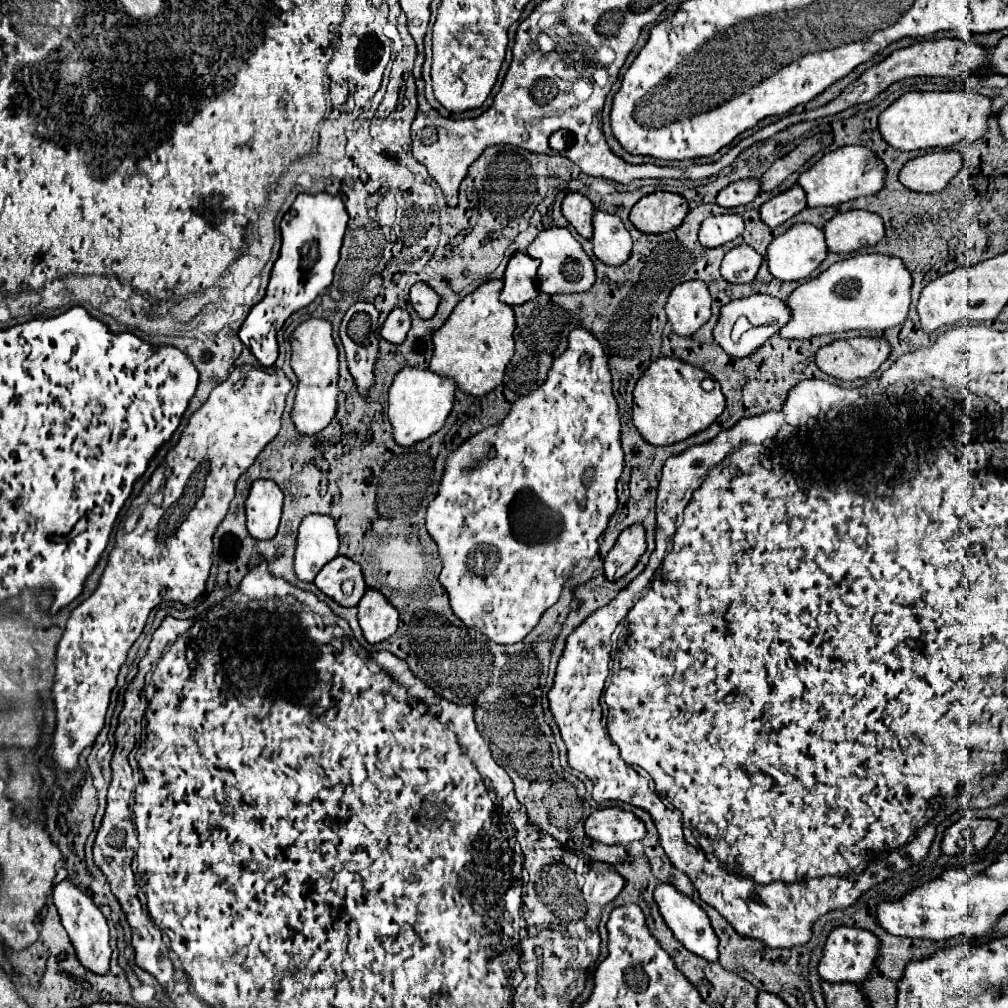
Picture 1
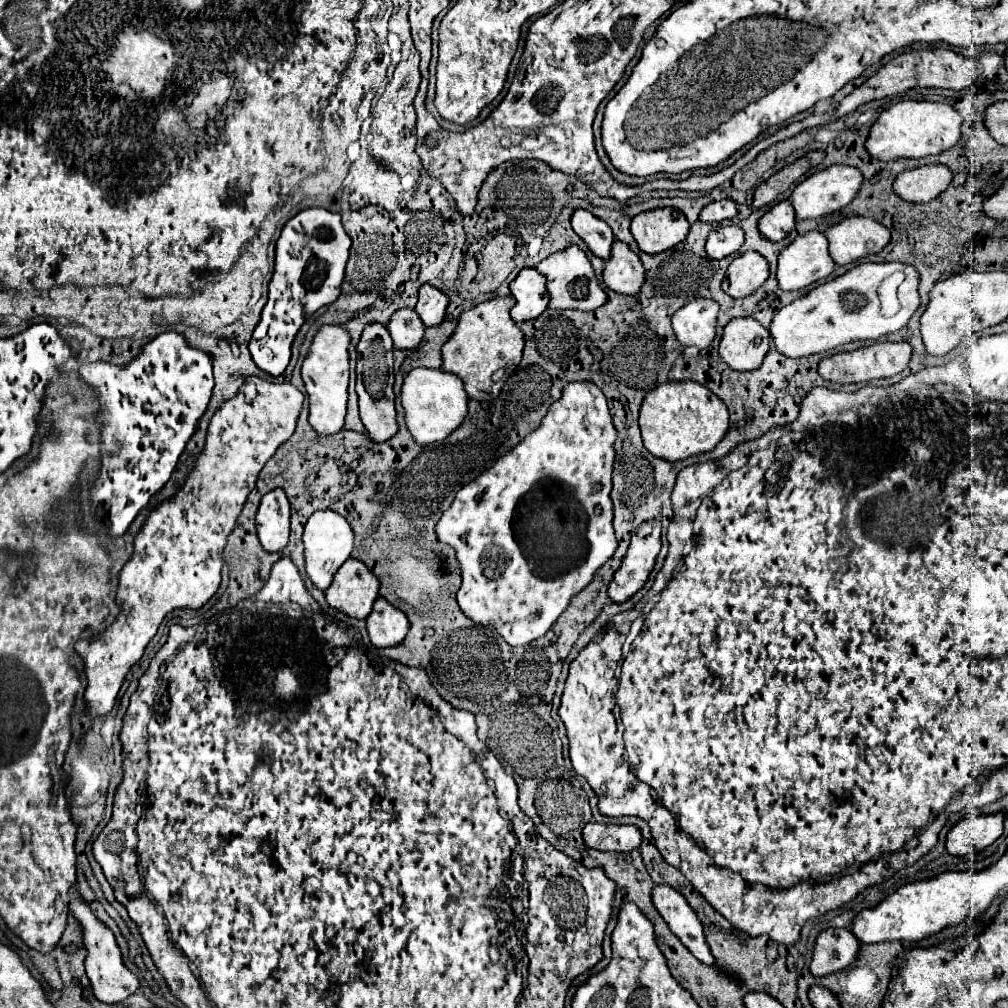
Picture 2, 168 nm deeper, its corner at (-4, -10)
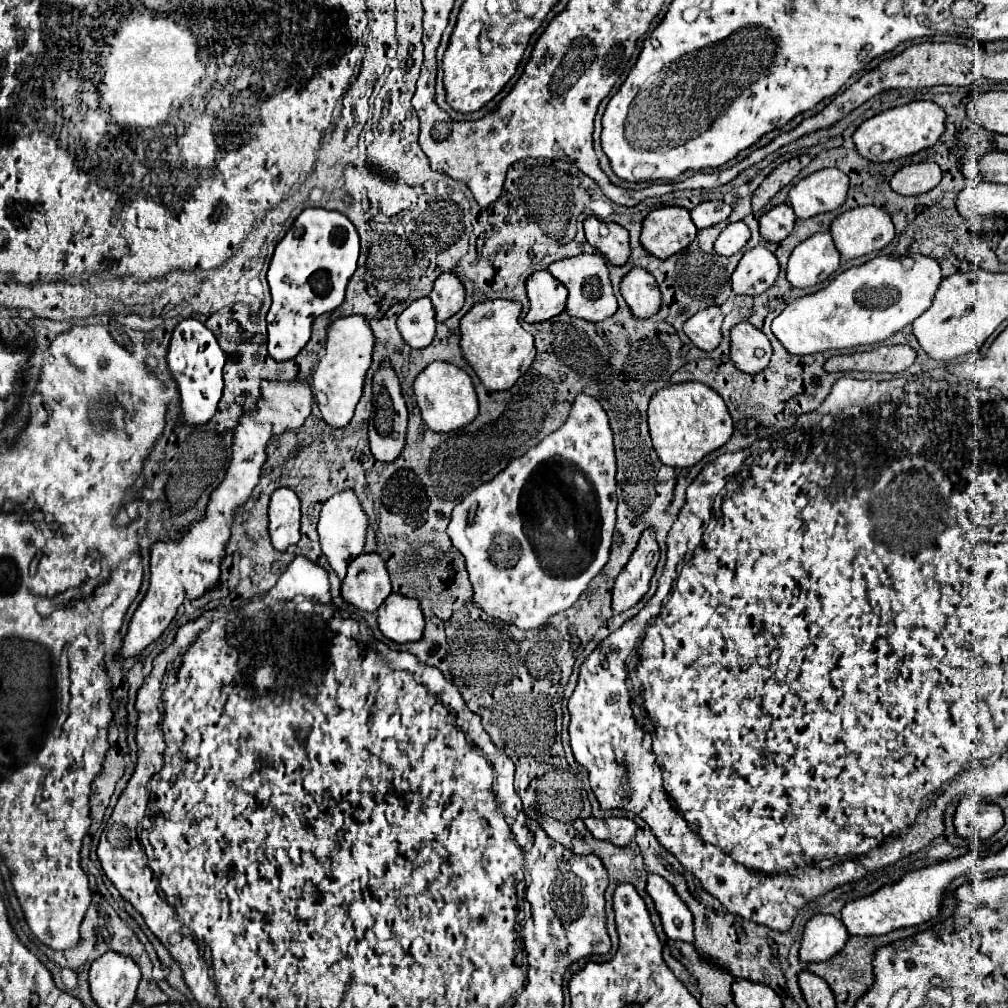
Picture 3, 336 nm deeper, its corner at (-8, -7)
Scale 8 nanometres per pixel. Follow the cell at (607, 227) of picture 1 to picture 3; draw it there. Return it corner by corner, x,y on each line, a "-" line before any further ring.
632,267
622,277
620,293
636,317
650,317
660,307
658,285
654,277
642,267

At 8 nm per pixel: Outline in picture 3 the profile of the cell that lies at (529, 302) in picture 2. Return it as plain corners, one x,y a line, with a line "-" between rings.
536,271
526,279
526,295
530,301
526,321
540,323
564,311
568,291
548,271

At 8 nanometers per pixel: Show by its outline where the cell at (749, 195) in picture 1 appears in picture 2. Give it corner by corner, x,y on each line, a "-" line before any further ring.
718,200
718,202
710,202
708,206
704,206
700,210
698,220
700,222
722,222
722,220
730,220
736,216
736,202
734,200

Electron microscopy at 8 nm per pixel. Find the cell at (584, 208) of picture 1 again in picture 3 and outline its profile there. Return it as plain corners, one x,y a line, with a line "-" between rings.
596,217
584,221
584,233
592,247
596,247
612,265
626,263
630,255
628,231
616,223
604,223

